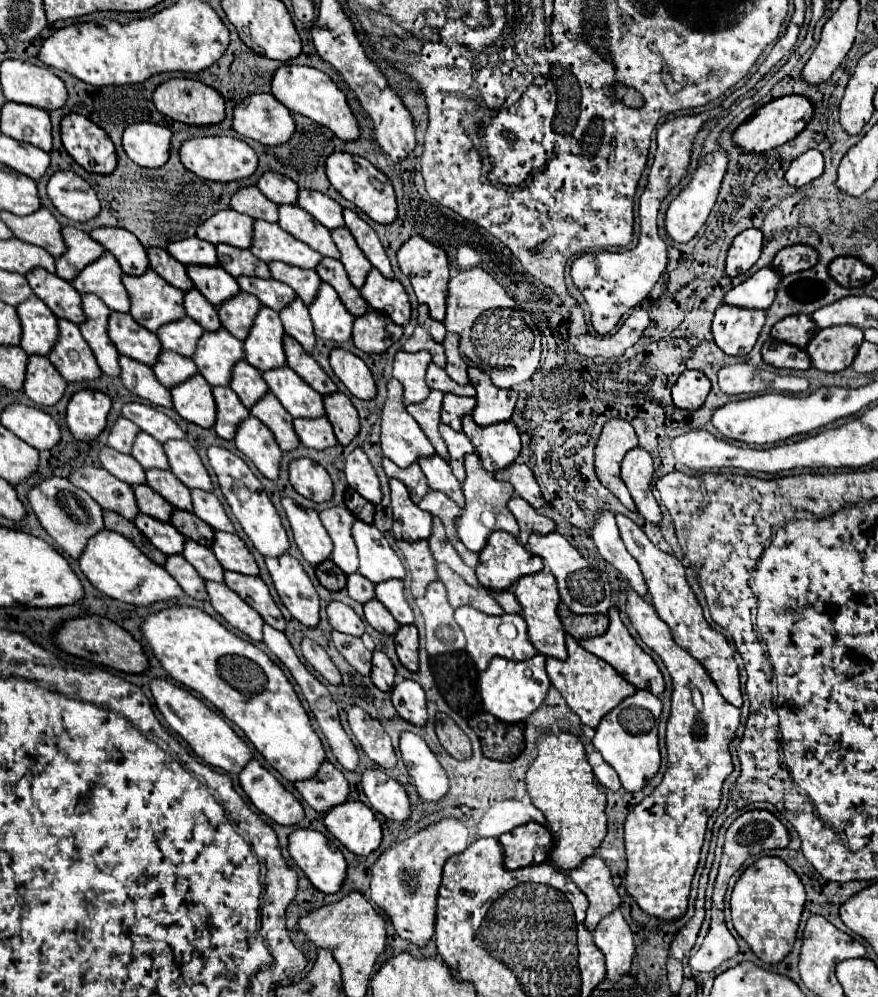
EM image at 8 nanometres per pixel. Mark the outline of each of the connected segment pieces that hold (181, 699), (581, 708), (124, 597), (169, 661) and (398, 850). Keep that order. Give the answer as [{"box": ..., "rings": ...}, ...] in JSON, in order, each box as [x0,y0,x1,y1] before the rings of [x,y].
[{"box":[149,679,251,773],"rings":[[[151,679],[149,689],[151,689],[157,709],[163,715],[163,719],[167,721],[167,725],[177,735],[181,735],[189,743],[189,747],[195,751],[195,755],[199,755],[205,763],[219,767],[227,773],[239,773],[249,763],[251,749],[245,745],[245,741],[241,741],[235,735],[235,731],[227,725],[227,721],[223,717],[219,717],[203,701],[193,697],[187,689],[177,687],[165,679]]]},{"box":[547,635,637,729],"rings":[[[567,635],[565,641],[567,641],[569,657],[565,661],[559,661],[555,657],[547,659],[549,679],[551,679],[553,687],[563,695],[567,705],[573,709],[573,713],[581,719],[581,723],[595,729],[599,725],[599,721],[603,719],[603,715],[607,715],[623,699],[631,697],[637,689],[631,683],[627,683],[625,679],[621,679],[621,675],[617,675],[617,671],[613,671],[613,667],[609,667],[603,659],[597,659],[593,653],[585,651],[577,643],[577,639],[573,639],[571,635]]]},{"box":[79,529,183,605],"rings":[[[101,529],[87,541],[87,547],[79,559],[79,567],[95,589],[125,603],[149,605],[153,601],[177,599],[183,595],[179,583],[161,565],[147,559],[129,539],[109,529]]]},{"box":[139,605,325,781],"rings":[[[173,605],[167,609],[161,609],[157,613],[147,615],[141,625],[139,625],[147,645],[151,647],[153,655],[159,659],[163,669],[181,685],[187,689],[193,689],[201,693],[207,701],[211,701],[229,721],[233,721],[237,727],[243,729],[247,739],[255,745],[255,749],[267,759],[271,767],[275,767],[285,779],[289,781],[299,781],[299,779],[309,779],[315,775],[317,767],[325,761],[325,751],[323,745],[313,731],[309,717],[285,677],[285,673],[255,645],[249,641],[237,637],[229,629],[225,629],[219,621],[215,621],[211,615],[197,607],[189,605]]]},{"box":[371,817,469,947],"rings":[[[443,817],[417,831],[409,839],[383,851],[373,865],[371,899],[391,917],[395,931],[411,943],[425,947],[435,933],[435,903],[445,861],[469,845],[469,829],[463,821]]]}]

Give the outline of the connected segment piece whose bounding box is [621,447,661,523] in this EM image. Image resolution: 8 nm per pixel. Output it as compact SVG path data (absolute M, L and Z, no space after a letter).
M635 447L631 449L623 463L621 463L621 479L625 481L637 511L651 523L659 523L661 521L661 511L659 505L651 493L651 479L653 479L653 461L651 455L641 449Z

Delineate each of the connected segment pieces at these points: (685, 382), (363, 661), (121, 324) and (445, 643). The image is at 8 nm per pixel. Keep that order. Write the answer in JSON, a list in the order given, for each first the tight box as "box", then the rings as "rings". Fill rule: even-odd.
[{"box":[673,371,711,411],"rings":[[[685,371],[673,387],[673,403],[685,411],[697,411],[711,389],[711,381],[701,371]]]},{"box":[333,631,371,675],"rings":[[[333,631],[333,643],[335,643],[337,651],[347,659],[349,665],[353,665],[359,673],[369,675],[369,671],[371,671],[371,651],[363,645],[363,641],[359,637]]]},{"box":[109,311,161,365],"rings":[[[111,311],[109,337],[121,355],[133,357],[145,365],[153,365],[161,351],[161,343],[155,333],[137,325],[129,313]]]},{"box":[415,581,465,655],"rings":[[[441,581],[429,583],[427,593],[415,599],[415,605],[421,609],[425,619],[429,655],[443,655],[465,647],[463,631],[453,619],[453,607],[447,601]]]}]

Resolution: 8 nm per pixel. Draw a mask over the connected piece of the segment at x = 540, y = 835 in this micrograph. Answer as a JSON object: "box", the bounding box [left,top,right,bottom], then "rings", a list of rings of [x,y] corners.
{"box":[499,823,553,869],"rings":[[[539,823],[521,825],[501,835],[499,841],[503,843],[507,869],[521,869],[545,863],[553,851],[551,833]]]}

